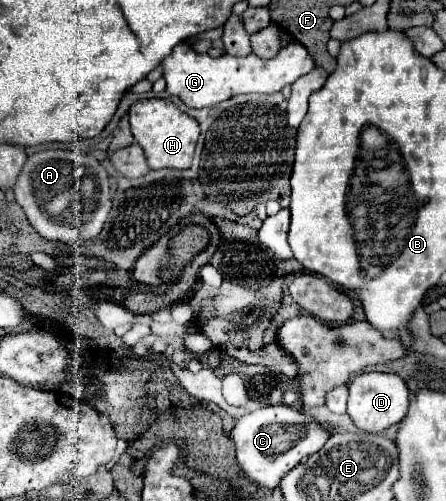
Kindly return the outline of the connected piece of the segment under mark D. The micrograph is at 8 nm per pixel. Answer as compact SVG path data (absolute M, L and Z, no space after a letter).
M364 372L364 374L358 374L348 384L348 388L350 388L348 416L356 424L356 428L362 430L362 432L382 432L382 430L398 424L404 418L406 410L408 410L408 400L410 400L408 386L396 374Z

